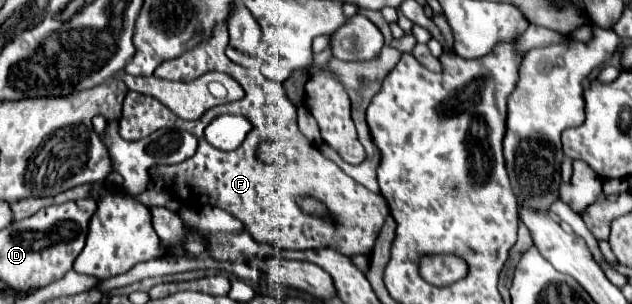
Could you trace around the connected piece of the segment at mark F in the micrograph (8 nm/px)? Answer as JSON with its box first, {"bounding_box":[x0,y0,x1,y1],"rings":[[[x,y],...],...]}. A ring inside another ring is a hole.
{"bounding_box":[119,25,389,273],"rings":[[[215,25],[213,33],[201,41],[199,45],[195,45],[193,49],[189,49],[187,53],[175,57],[175,59],[167,59],[163,61],[157,69],[155,69],[155,77],[159,79],[169,79],[169,81],[187,81],[187,79],[197,79],[199,75],[207,73],[207,71],[223,71],[233,75],[233,79],[237,79],[241,83],[241,87],[245,89],[245,97],[233,103],[225,103],[225,105],[217,105],[209,111],[203,113],[203,117],[195,119],[195,121],[183,121],[181,117],[177,117],[171,109],[167,109],[159,99],[153,99],[149,95],[141,95],[141,93],[129,93],[129,97],[125,95],[123,101],[123,115],[119,119],[119,129],[121,129],[121,137],[128,141],[137,141],[147,137],[163,127],[177,127],[177,129],[185,129],[189,133],[193,133],[199,141],[199,147],[195,151],[195,155],[179,165],[159,165],[159,167],[151,167],[149,175],[151,179],[157,181],[165,181],[169,185],[169,193],[187,193],[191,195],[193,203],[203,203],[209,207],[221,207],[227,213],[231,213],[233,217],[237,217],[245,229],[249,231],[249,235],[257,241],[257,243],[269,243],[277,249],[335,249],[343,255],[353,257],[353,263],[367,273],[369,271],[369,255],[357,255],[357,253],[369,253],[373,249],[373,243],[385,223],[385,217],[389,215],[389,207],[385,209],[385,197],[379,193],[371,193],[369,189],[365,189],[363,185],[359,185],[355,179],[351,179],[349,175],[345,175],[333,161],[325,159],[319,149],[315,148],[311,143],[307,143],[307,139],[299,131],[297,131],[297,111],[293,109],[293,103],[287,101],[287,95],[283,91],[283,87],[275,81],[269,81],[265,75],[261,75],[257,69],[245,69],[237,63],[233,63],[227,55],[225,49],[229,45],[229,31],[227,25]],[[223,113],[241,113],[251,125],[253,129],[247,133],[245,141],[235,149],[235,151],[221,151],[215,149],[213,145],[209,145],[205,141],[203,129],[211,123],[211,119],[223,115]],[[263,141],[273,141],[273,145],[279,151],[279,161],[273,163],[263,163],[257,157],[257,149],[259,143]],[[297,195],[305,195],[305,197],[313,197],[313,199],[321,199],[321,203],[327,207],[329,215],[319,217],[319,215],[309,215],[305,213],[299,203],[297,203]]]}

